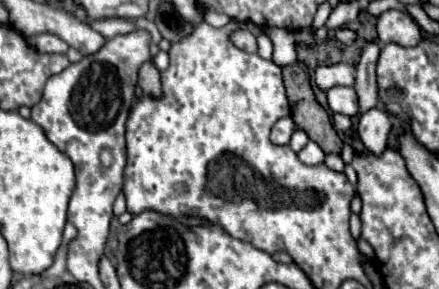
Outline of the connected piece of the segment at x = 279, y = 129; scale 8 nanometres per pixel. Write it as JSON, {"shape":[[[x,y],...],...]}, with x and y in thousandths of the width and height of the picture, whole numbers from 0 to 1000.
{"shape":[[[642,405],[642,412],[620,439],[615,488],[620,488],[624,502],[656,502],[665,453],[670,453],[665,412],[661,412],[661,405]]]}

